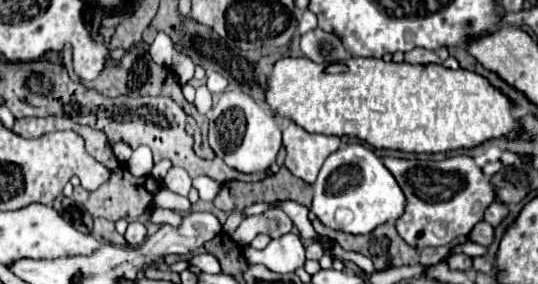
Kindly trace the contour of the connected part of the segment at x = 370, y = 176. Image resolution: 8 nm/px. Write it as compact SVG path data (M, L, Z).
M346 144L342 148L338 148L334 154L330 154L326 158L326 162L322 164L322 170L314 182L314 202L310 208L316 218L334 230L342 230L348 234L370 234L376 226L386 224L386 222L394 222L396 218L402 216L404 212L404 194L400 190L400 186L396 184L394 176L384 168L384 164L380 162L380 158L364 144Z

